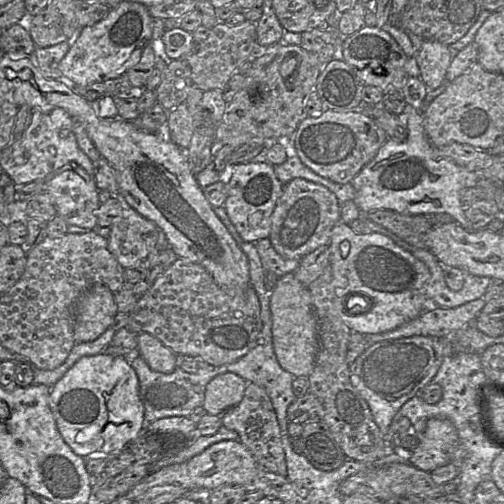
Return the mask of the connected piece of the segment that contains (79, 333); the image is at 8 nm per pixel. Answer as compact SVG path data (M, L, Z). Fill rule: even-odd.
M102 284L91 287L76 306L75 342L91 342L97 339L111 327L117 313L114 293Z

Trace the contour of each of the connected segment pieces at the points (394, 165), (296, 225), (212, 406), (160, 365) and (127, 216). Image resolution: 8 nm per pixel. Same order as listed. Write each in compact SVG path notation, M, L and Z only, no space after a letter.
M406 105L404 111L399 115L407 125L407 137L403 141L387 139L378 150L375 157L367 163L351 181L355 188L355 204L362 213L369 213L379 209L393 210L401 214L448 214L454 222L467 231L472 230L470 222L464 214L464 207L460 201L461 190L466 187L476 187L480 180L497 180L484 176L482 173L466 170L452 161L439 157L433 150L428 140L423 125L423 113Z
M295 178L283 186L271 215L269 240L275 251L285 259L298 259L330 242L334 226L341 222L341 205L326 187L302 178Z
M234 373L215 376L206 386L202 407L211 415L222 415L242 400L248 382Z
M149 333L138 334L138 352L156 372L171 373L177 368L176 354Z
M125 205L111 225L108 249L124 268L132 268L145 261L157 245L159 228Z

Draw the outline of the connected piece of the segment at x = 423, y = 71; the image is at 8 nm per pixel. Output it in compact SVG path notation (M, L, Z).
M423 41L417 51L416 62L420 69L420 79L427 89L436 89L443 84L451 61L447 45L438 41Z

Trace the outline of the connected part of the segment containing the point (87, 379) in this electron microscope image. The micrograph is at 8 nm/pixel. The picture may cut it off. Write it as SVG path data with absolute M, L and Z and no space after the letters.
M105 352L78 359L51 387L49 405L62 438L84 459L119 451L146 428L139 379L130 360Z

